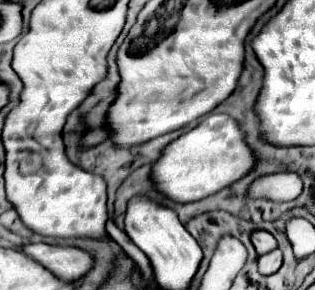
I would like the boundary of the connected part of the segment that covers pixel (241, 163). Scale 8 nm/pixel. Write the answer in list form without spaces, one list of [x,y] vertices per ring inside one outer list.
[[[209,115],[195,129],[171,141],[151,169],[153,187],[177,203],[205,199],[233,181],[247,175],[253,155],[243,141],[243,133],[229,115]]]

